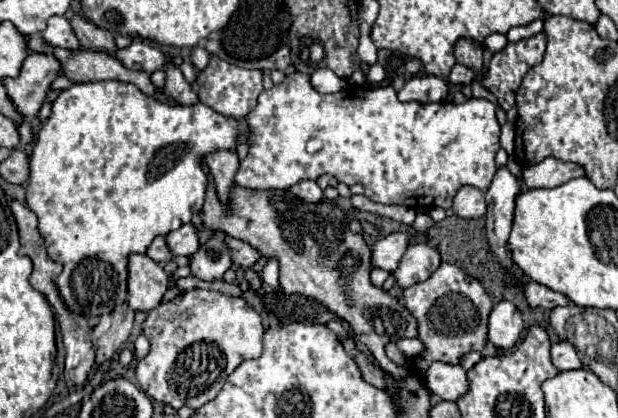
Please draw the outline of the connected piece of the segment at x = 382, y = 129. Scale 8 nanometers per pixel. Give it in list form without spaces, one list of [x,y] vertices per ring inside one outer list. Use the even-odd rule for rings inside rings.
[[[293,72],[281,84],[265,90],[257,106],[245,118],[249,128],[249,152],[235,174],[235,182],[255,190],[287,190],[301,180],[317,180],[323,174],[335,176],[347,186],[363,184],[367,198],[381,204],[401,204],[409,208],[449,210],[453,196],[465,184],[487,190],[499,146],[499,122],[495,106],[485,98],[469,98],[463,104],[399,102],[393,86],[385,88],[345,88],[337,94],[321,94],[309,84],[309,76]],[[309,140],[321,140],[317,152],[307,152]]]

